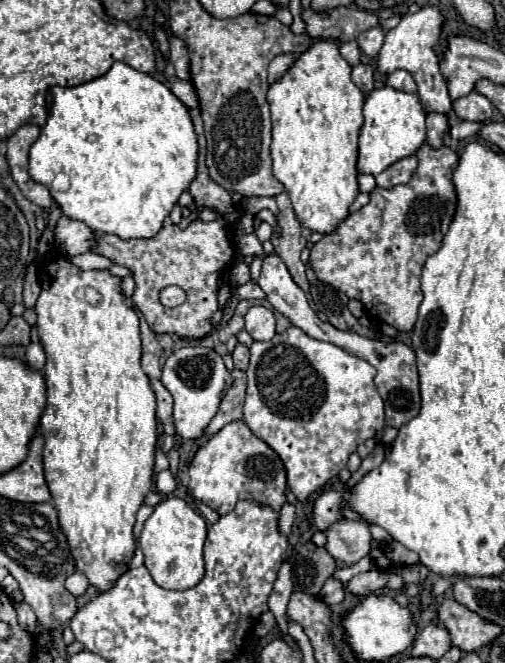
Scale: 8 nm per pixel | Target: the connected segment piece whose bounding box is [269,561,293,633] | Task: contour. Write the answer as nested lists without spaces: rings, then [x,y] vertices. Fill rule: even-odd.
[[[283,561],[281,569],[279,569],[279,577],[273,585],[273,591],[269,595],[269,611],[275,615],[277,619],[277,627],[281,633],[287,633],[287,603],[289,603],[289,597],[291,597],[291,589],[293,589],[293,583],[291,583],[291,563],[289,561]]]

